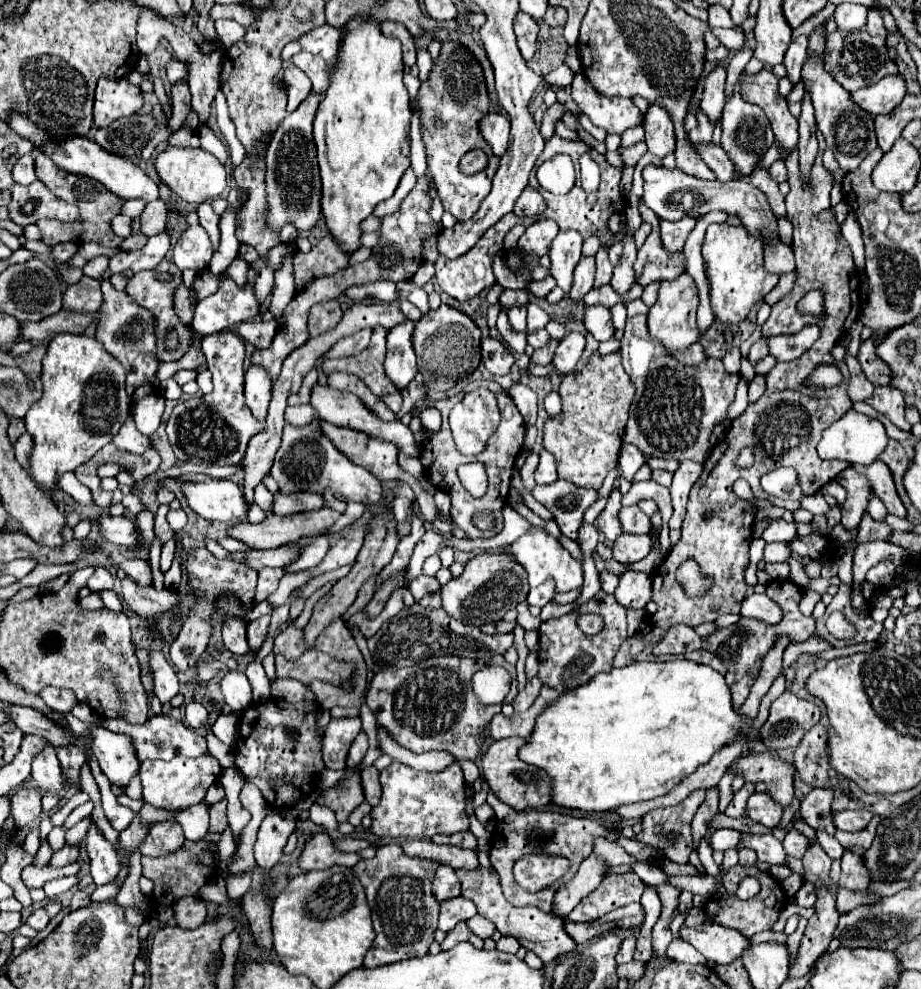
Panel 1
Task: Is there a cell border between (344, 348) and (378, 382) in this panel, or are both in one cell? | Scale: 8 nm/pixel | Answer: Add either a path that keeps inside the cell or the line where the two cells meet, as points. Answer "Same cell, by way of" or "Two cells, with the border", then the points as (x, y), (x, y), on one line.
Two cells, with the border (326, 358), (344, 358), (351, 357), (352, 355), (357, 355), (358, 353), (361, 353), (369, 345), (373, 333), (373, 328)

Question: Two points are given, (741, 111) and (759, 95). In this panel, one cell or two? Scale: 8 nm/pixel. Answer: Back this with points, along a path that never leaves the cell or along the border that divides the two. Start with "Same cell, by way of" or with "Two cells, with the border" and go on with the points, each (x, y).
Two cells, with the border (738, 83), (740, 84), (741, 96), (747, 102), (758, 105), (766, 114), (770, 127), (774, 132), (775, 142)

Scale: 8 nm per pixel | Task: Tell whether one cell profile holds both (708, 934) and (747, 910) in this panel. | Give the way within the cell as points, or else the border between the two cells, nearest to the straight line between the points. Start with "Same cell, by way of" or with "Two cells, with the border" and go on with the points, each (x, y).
Two cells, with the border (705, 924), (717, 923), (723, 925), (724, 927), (731, 927), (732, 929), (737, 929), (740, 933), (743, 933), (744, 937), (749, 938)

